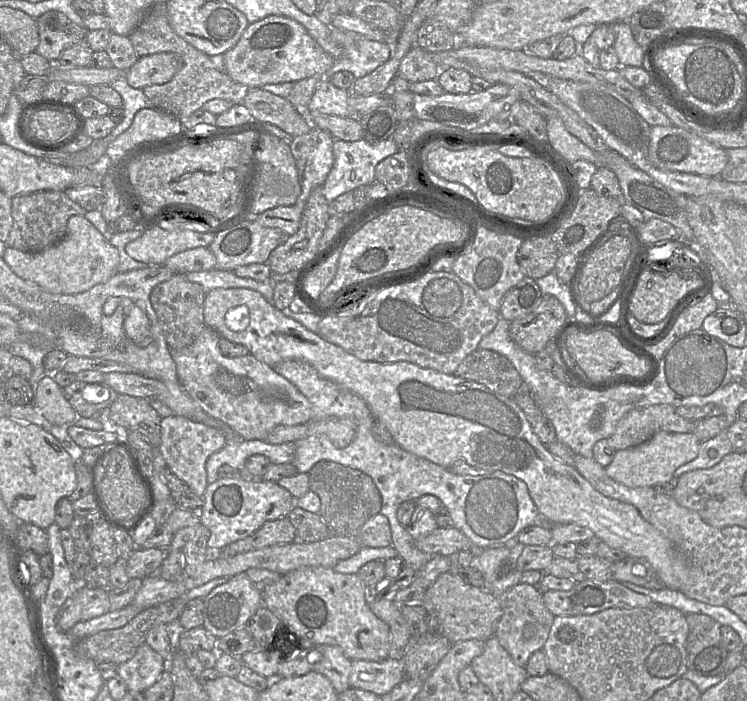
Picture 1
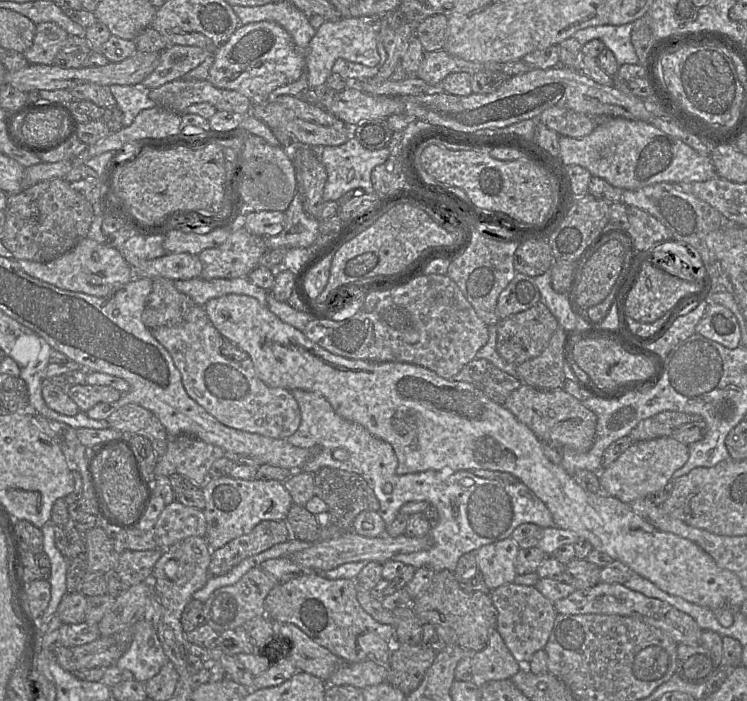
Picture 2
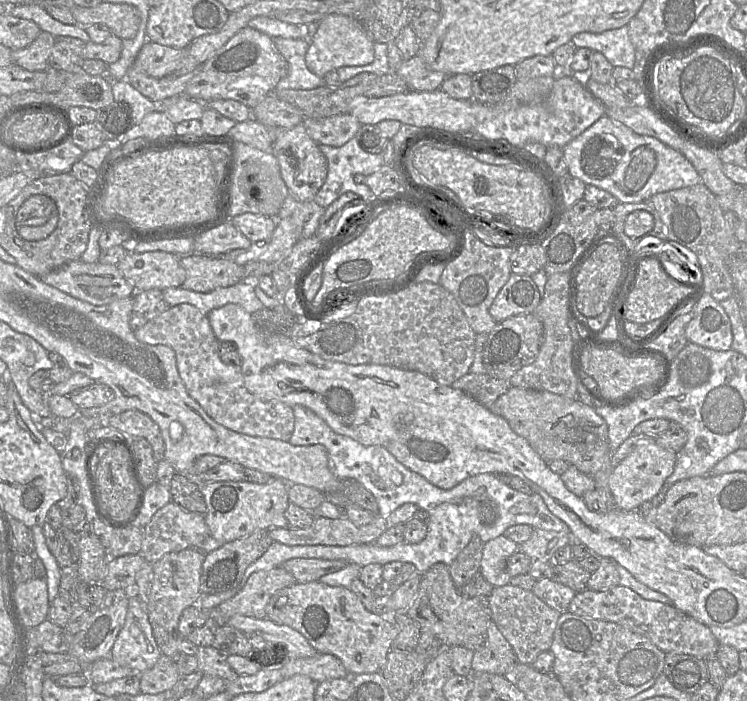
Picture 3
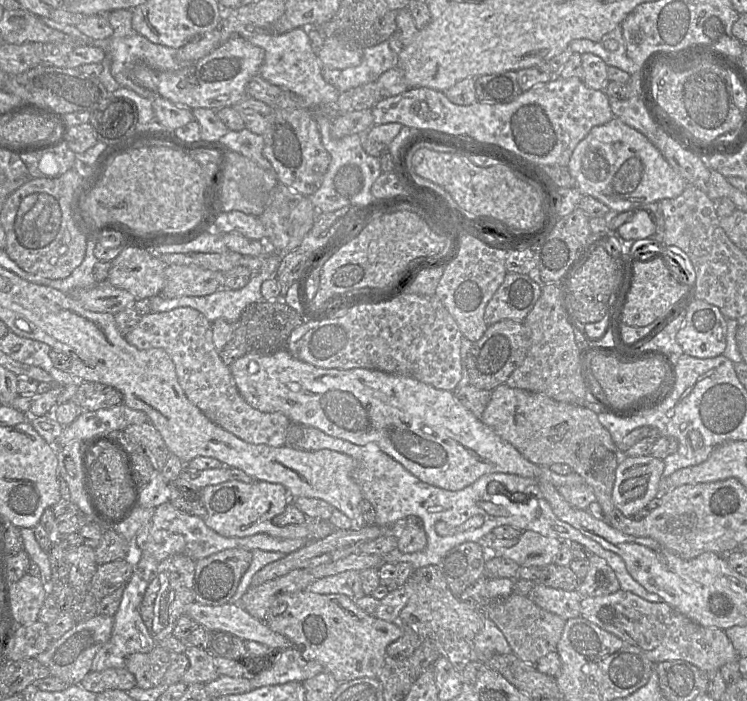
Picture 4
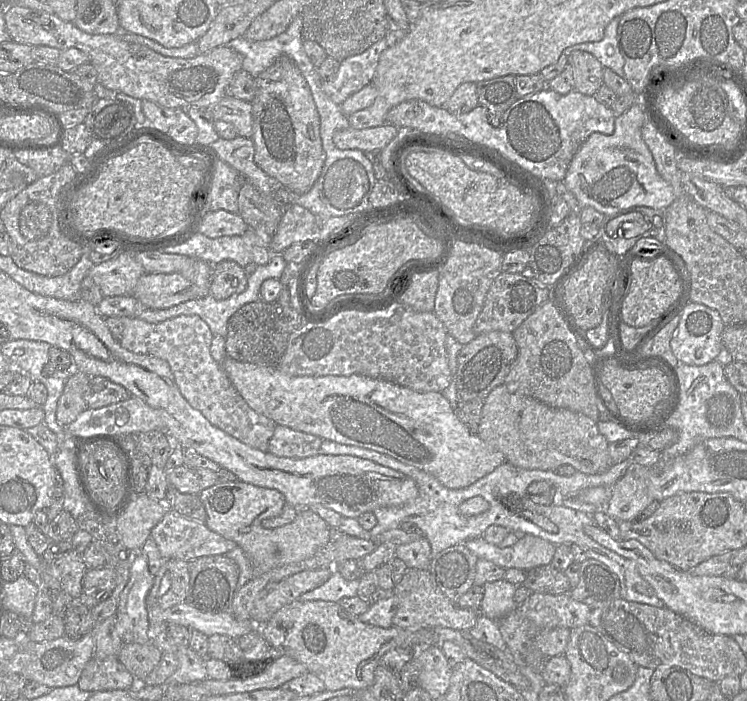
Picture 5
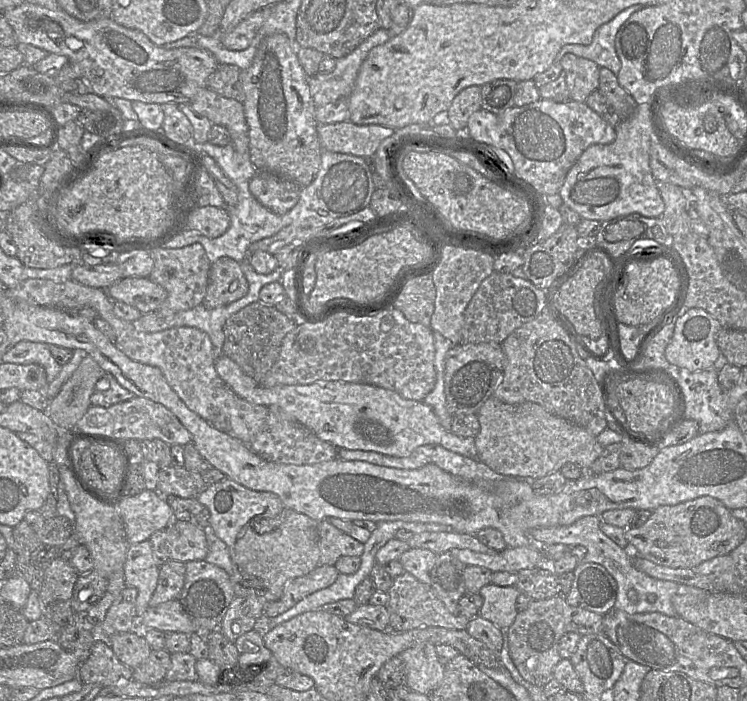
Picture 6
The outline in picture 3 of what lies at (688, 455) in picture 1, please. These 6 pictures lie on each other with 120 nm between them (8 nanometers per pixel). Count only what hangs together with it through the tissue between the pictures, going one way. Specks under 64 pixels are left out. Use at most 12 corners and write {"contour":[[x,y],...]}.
{"contour":[[638,445],[614,467],[615,506],[637,510],[674,471],[677,452]]}

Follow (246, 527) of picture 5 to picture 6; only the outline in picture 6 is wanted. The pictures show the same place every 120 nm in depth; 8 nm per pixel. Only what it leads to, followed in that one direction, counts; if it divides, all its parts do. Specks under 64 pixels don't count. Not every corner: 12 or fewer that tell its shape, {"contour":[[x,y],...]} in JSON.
{"contour":[[225,478],[197,499],[235,596],[277,601],[319,566],[318,522]]}

